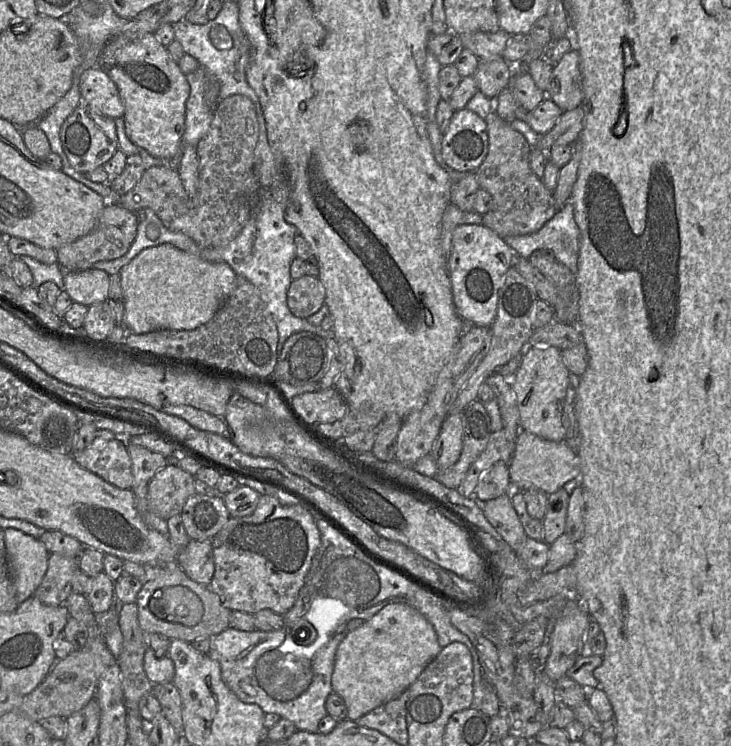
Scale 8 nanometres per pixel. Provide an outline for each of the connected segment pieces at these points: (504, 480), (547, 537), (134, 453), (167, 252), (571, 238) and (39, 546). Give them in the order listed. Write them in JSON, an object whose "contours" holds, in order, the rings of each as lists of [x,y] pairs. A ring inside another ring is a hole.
{"contours":[[[[496,462],[483,471],[474,490],[474,498],[482,505],[484,502],[510,492],[509,463]]],[[[563,488],[548,495],[546,512],[542,520],[543,541],[548,545],[565,533],[569,497],[570,495]]],[[[127,442],[127,449],[132,462],[132,491],[139,486],[148,486],[157,471],[167,466],[166,457],[139,445]]],[[[161,244],[142,250],[119,271],[124,297],[124,326],[134,334],[156,330],[193,330],[210,321],[235,290],[238,276],[225,262],[208,262],[178,249]]],[[[572,202],[566,203],[557,213],[537,232],[502,237],[513,249],[516,256],[529,258],[540,249],[550,249],[555,259],[576,276],[580,251],[580,232],[575,220]]],[[[13,528],[4,530],[4,541],[19,605],[34,596],[47,571],[50,553],[40,540]]]]}

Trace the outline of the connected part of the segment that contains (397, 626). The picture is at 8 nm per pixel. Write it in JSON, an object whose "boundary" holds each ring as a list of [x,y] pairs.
{"boundary":[[[393,603],[386,605],[369,620],[365,620],[364,624],[358,629],[347,632],[336,650],[331,680],[333,692],[340,695],[346,704],[347,718],[351,721],[357,721],[376,707],[400,696],[417,679],[425,667],[438,655],[441,649],[442,647],[438,643],[437,634],[432,624],[418,610],[405,603]]]}

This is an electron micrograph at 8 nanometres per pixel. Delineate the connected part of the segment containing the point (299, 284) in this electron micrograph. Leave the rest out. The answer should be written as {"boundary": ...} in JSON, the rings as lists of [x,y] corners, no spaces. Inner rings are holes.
{"boundary":[[[304,275],[291,282],[287,291],[287,305],[293,315],[307,319],[325,302],[325,288],[318,277]]]}

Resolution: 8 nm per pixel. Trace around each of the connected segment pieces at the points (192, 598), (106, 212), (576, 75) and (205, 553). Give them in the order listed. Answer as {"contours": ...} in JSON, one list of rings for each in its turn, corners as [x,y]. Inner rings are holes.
{"contours":[[[[184,586],[164,589],[161,598],[155,600],[155,608],[158,617],[186,627],[198,625],[204,615],[201,599]]],[[[107,203],[96,225],[89,233],[61,245],[56,250],[58,264],[71,271],[87,270],[92,268],[95,262],[113,260],[123,256],[136,238],[138,222],[136,213],[121,207],[118,203]]],[[[576,48],[565,53],[555,64],[547,96],[563,112],[582,105],[584,94],[580,70],[580,56]]],[[[191,540],[181,549],[178,564],[190,579],[209,587],[215,571],[212,540]]]]}

